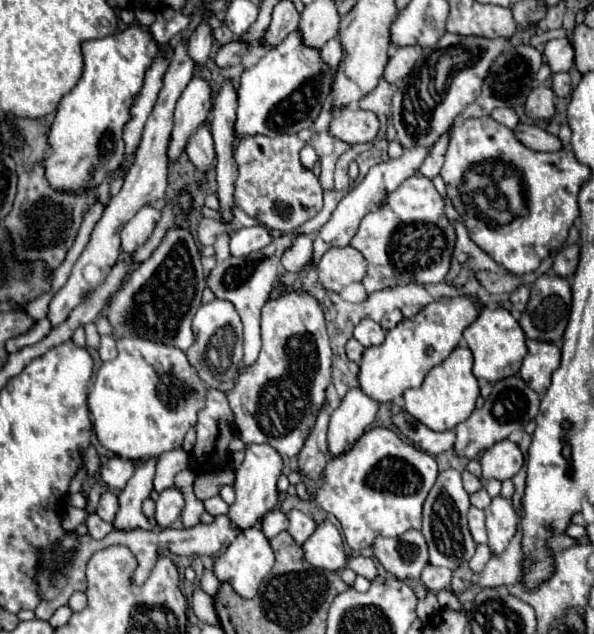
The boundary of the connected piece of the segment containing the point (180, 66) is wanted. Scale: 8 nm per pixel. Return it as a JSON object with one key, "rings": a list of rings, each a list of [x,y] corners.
{"rings":[[[181,41],[177,47],[175,47],[175,57],[169,65],[169,71],[167,71],[167,77],[163,81],[163,89],[159,93],[159,99],[155,103],[155,109],[151,111],[149,119],[147,119],[147,125],[145,125],[145,131],[143,131],[143,139],[139,143],[139,149],[137,149],[137,155],[135,155],[135,163],[131,165],[125,181],[123,181],[123,187],[121,191],[111,197],[111,203],[107,205],[103,217],[99,219],[99,223],[95,225],[93,233],[91,233],[91,241],[89,245],[85,247],[85,251],[81,253],[79,261],[73,265],[73,271],[67,279],[67,283],[59,289],[59,293],[51,299],[51,305],[49,305],[49,319],[53,323],[53,327],[61,325],[69,313],[83,301],[85,293],[89,289],[97,289],[107,273],[111,271],[111,267],[115,265],[117,257],[119,257],[119,251],[121,251],[121,241],[119,241],[119,233],[123,229],[123,225],[143,207],[143,205],[149,205],[149,203],[155,203],[159,199],[165,197],[165,187],[167,187],[167,147],[169,147],[169,141],[171,141],[171,129],[173,129],[173,109],[175,109],[175,103],[179,99],[179,93],[183,93],[183,89],[187,87],[187,81],[191,81],[195,73],[195,61],[189,57],[189,49],[187,49],[187,41]]]}

